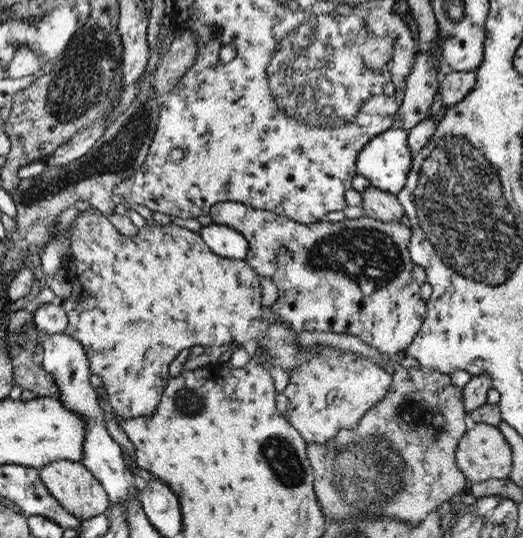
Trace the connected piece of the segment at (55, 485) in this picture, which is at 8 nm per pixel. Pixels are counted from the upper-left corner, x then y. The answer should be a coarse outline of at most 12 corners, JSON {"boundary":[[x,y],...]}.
{"boundary":[[80,461],[39,467],[48,493],[81,521],[107,512],[103,487]]}

